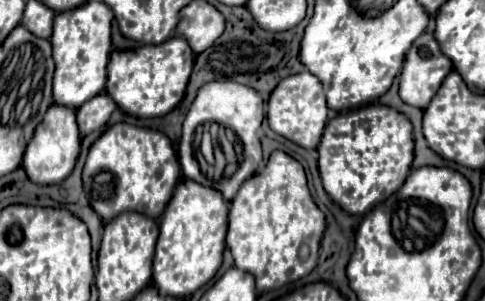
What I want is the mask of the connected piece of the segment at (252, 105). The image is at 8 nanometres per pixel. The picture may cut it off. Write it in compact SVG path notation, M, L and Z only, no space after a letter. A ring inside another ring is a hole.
M228 78L206 82L198 90L198 94L196 94L186 118L184 118L184 124L182 124L178 160L180 160L180 166L182 166L184 178L190 178L190 180L196 180L200 184L206 184L206 186L212 186L212 188L220 190L222 196L230 202L236 196L242 182L248 180L262 166L262 148L260 148L260 124L262 124L262 120L264 120L264 102L262 102L260 94L254 88L244 86L240 82L234 82L234 80L228 80ZM202 122L218 122L222 126L232 128L240 136L240 140L244 144L244 160L242 160L240 168L232 176L220 178L220 180L210 180L206 174L202 174L202 170L200 170L196 158L194 158L194 152L192 152L194 133L197 127L202 125Z

